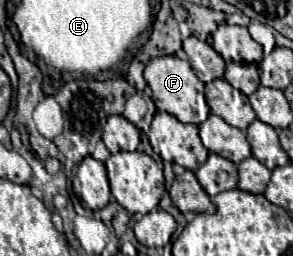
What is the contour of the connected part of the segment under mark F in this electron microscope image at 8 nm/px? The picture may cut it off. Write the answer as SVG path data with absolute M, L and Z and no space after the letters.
M161 56L149 60L145 66L145 80L151 88L151 98L161 112L169 112L181 122L191 122L191 124L201 124L209 116L209 106L205 102L203 94L203 82L195 76L191 64L187 60L181 60L177 56Z

